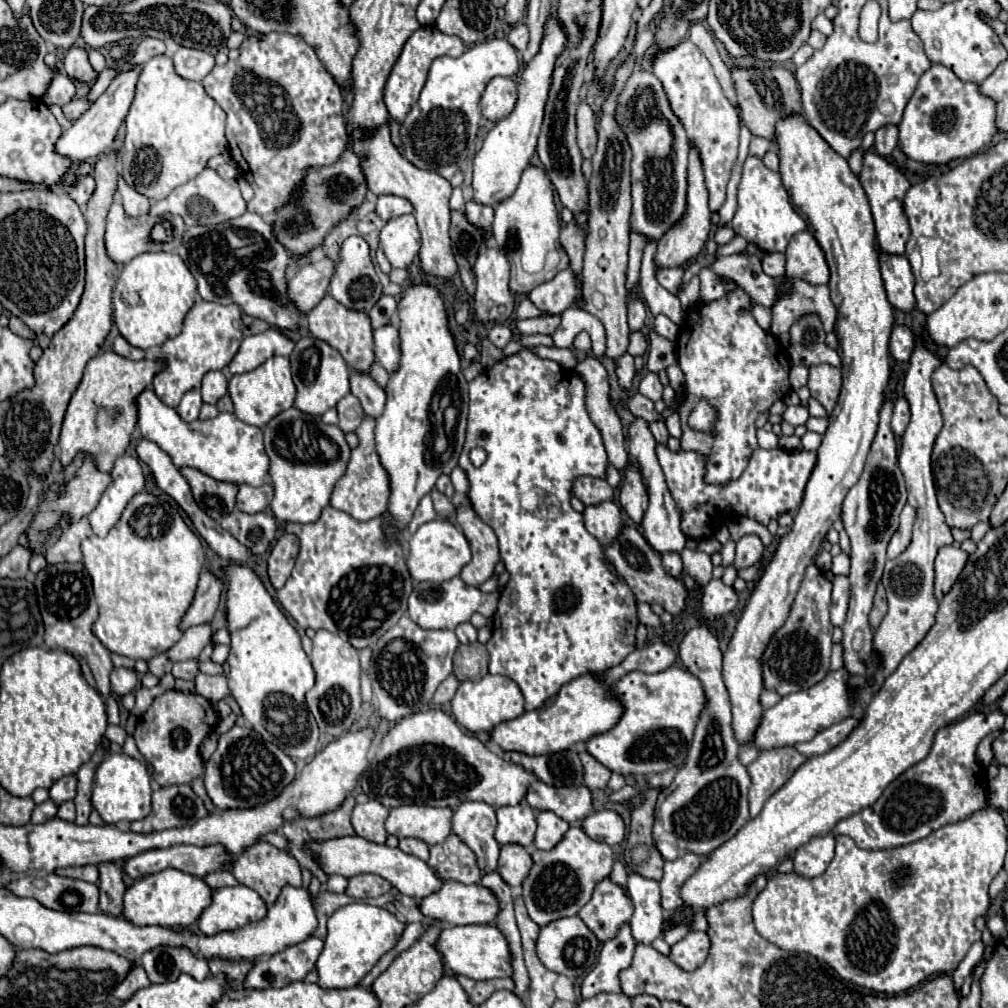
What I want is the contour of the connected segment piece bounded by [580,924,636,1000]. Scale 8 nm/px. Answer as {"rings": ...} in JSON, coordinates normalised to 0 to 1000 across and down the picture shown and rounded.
{"rings":[[[623,917],[615,921],[611,931],[607,931],[605,935],[599,935],[593,948],[593,956],[577,972],[577,980],[575,980],[577,992],[589,990],[591,986],[597,986],[597,984],[617,986],[613,966],[627,956],[629,938],[631,937]]]}

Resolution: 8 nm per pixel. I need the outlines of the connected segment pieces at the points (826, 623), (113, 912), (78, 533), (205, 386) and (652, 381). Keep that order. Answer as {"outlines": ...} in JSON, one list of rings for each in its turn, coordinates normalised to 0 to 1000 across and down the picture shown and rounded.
{"outlines":[[[[804,560],[780,619],[766,631],[762,645],[756,651],[760,685],[768,685],[780,690],[780,688],[794,687],[808,681],[821,669],[823,645],[825,645],[825,623],[827,623],[821,613],[821,605],[825,599],[823,587],[825,587],[825,577],[819,575],[817,569],[808,560]]],[[[115,855],[99,857],[99,903],[109,909],[121,909],[121,891],[123,891],[123,875],[121,863]]],[[[83,512],[81,516],[69,520],[60,534],[48,542],[46,546],[46,558],[48,560],[58,560],[58,558],[79,558],[81,556],[81,548],[79,548],[79,538],[83,534],[91,532],[91,524],[87,514]]],[[[210,367],[200,375],[200,397],[214,401],[226,389],[226,377],[218,367]]],[[[639,369],[637,379],[635,379],[635,383],[633,383],[633,389],[651,399],[651,397],[657,395],[657,387],[659,387],[659,383],[657,383],[657,379],[653,377],[653,371],[651,371],[651,369]]]]}

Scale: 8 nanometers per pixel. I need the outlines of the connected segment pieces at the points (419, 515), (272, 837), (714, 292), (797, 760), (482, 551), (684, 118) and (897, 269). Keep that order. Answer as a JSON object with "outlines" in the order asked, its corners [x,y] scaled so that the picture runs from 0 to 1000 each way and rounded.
{"outlines":[[[[423,490],[419,496],[417,496],[417,500],[415,500],[415,504],[413,504],[413,508],[411,508],[411,514],[409,514],[409,518],[407,518],[407,528],[411,530],[413,528],[413,524],[417,522],[417,520],[421,520],[421,518],[427,518],[427,516],[431,516],[433,514],[433,508],[431,508],[431,502],[429,502],[429,496],[427,496],[427,492]]],[[[278,823],[276,825],[268,825],[268,827],[260,829],[258,833],[266,833],[268,837],[272,837],[278,843],[284,843],[286,841],[286,831],[282,831],[282,827],[278,827]]],[[[697,266],[692,272],[694,278],[694,298],[696,300],[708,300],[720,294],[722,290],[730,288],[730,282],[718,274],[712,274],[710,270]]],[[[778,740],[758,744],[752,754],[742,760],[742,766],[746,770],[746,780],[742,788],[746,812],[754,808],[760,792],[774,780],[778,780],[778,776],[782,776],[782,772],[786,770],[786,764],[790,764],[790,760],[794,760],[796,756],[800,756],[800,752],[794,746]]],[[[452,462],[446,470],[446,476],[448,476],[448,482],[450,482],[450,492],[448,492],[448,500],[452,504],[452,516],[454,516],[454,522],[458,524],[464,540],[466,540],[466,546],[468,546],[468,556],[458,563],[456,567],[456,573],[466,579],[466,581],[476,581],[480,579],[488,569],[490,569],[490,562],[496,554],[494,550],[494,536],[492,536],[492,530],[490,526],[478,518],[474,514],[474,510],[468,506],[468,500],[464,498],[464,472],[460,470],[460,466],[456,466],[456,462]]],[[[679,40],[667,48],[651,50],[645,56],[645,62],[647,71],[653,75],[653,79],[659,85],[659,91],[663,93],[667,111],[675,117],[681,129],[685,147],[692,149],[694,153],[704,208],[712,210],[720,196],[720,185],[732,155],[732,133],[734,133],[732,111],[720,99],[702,58],[685,40]]],[[[873,246],[871,258],[883,302],[895,310],[903,310],[909,302],[909,296],[907,296],[907,274],[901,264],[901,258],[891,252],[877,252]]]]}

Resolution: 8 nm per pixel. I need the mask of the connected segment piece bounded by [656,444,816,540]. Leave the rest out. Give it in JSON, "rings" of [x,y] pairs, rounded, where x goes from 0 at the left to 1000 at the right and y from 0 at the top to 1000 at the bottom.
{"rings":[[[651,442],[651,450],[653,450],[653,458],[655,462],[659,464],[659,472],[661,472],[661,478],[663,478],[663,484],[667,488],[667,494],[671,496],[673,504],[677,506],[677,528],[683,532],[683,534],[690,534],[690,536],[698,536],[700,532],[706,532],[714,522],[716,522],[716,516],[718,514],[728,514],[728,508],[730,512],[742,512],[742,514],[748,514],[756,520],[762,520],[764,514],[772,514],[774,510],[778,508],[786,508],[786,506],[792,506],[794,498],[796,498],[796,492],[798,492],[798,484],[800,484],[800,478],[808,466],[808,460],[810,460],[810,450],[808,448],[782,448],[778,444],[768,444],[768,446],[756,446],[756,444],[750,444],[746,454],[744,454],[744,460],[742,464],[738,466],[738,470],[734,472],[734,476],[730,478],[724,478],[722,482],[714,484],[714,482],[702,482],[696,472],[698,472],[698,454],[690,448],[665,448],[661,442]]]}

